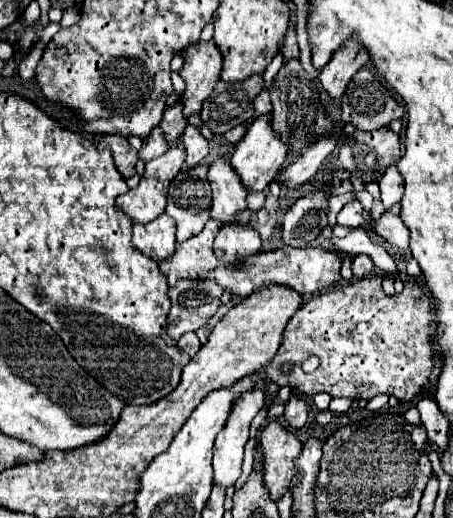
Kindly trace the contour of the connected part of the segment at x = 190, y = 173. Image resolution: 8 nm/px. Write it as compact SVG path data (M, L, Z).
M207 166L183 168L169 188L165 214L177 220L177 242L197 236L209 216L211 194L207 182Z

